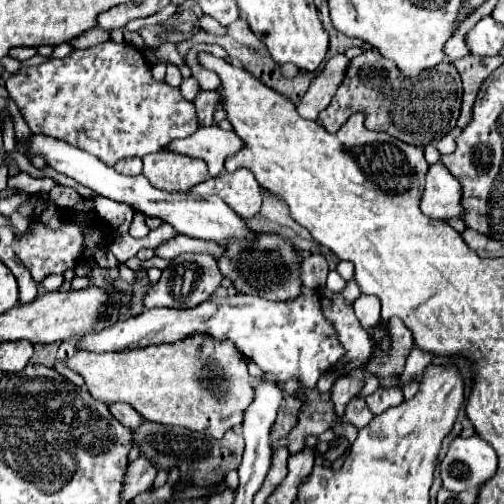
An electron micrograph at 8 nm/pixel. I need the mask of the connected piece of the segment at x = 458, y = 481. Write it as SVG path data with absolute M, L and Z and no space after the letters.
M478 434L470 438L456 436L440 462L442 486L452 492L478 490L486 478L494 476L496 462L494 448Z

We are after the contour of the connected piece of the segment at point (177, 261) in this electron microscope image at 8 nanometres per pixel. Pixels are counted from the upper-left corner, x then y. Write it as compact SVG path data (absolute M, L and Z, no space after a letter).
M180 254L170 260L168 268L162 270L162 276L156 284L148 284L148 292L144 294L144 308L154 306L174 306L174 308L190 308L198 306L198 302L204 302L210 298L216 288L222 282L222 272L218 268L218 262L210 254Z

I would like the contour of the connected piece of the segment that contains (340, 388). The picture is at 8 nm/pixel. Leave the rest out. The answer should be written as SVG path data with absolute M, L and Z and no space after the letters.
M342 376L342 378L336 380L336 384L334 384L334 388L332 388L332 402L334 402L334 406L336 406L336 414L338 414L338 416L344 414L348 402L350 402L352 398L360 396L362 388L364 388L364 382L354 380L354 378L350 378L350 376Z

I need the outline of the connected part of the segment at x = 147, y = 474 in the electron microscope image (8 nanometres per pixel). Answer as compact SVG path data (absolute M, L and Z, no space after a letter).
M138 456L132 464L130 464L130 474L126 474L126 486L124 486L124 494L126 494L126 502L134 496L138 496L140 492L146 492L154 478L156 478L156 466L146 458L146 456Z

